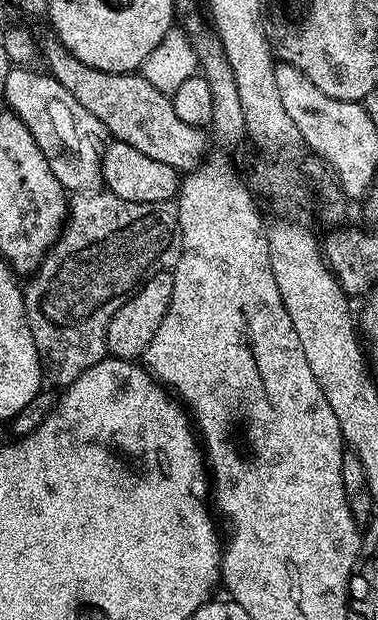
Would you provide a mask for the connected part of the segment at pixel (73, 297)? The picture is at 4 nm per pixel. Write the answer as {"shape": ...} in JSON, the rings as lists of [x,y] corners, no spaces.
{"shape":[[[108,193],[74,194],[69,218],[57,243],[45,254],[41,266],[28,276],[23,287],[25,316],[41,358],[44,374],[61,389],[87,373],[107,355],[107,325],[123,304],[155,273],[176,267],[181,256],[181,230],[176,202],[123,201]]]}

